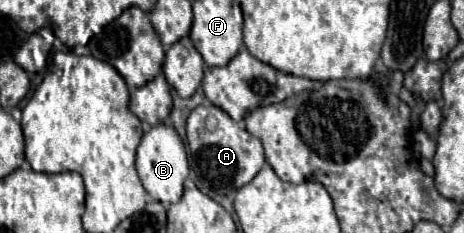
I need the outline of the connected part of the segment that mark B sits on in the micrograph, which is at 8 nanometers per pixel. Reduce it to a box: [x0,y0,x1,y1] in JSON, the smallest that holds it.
[137,125,189,205]

